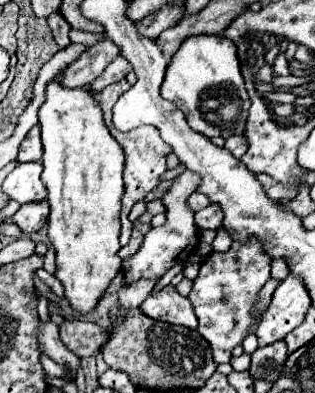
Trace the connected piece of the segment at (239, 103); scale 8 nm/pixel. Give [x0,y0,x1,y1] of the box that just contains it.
[160,34,250,138]

